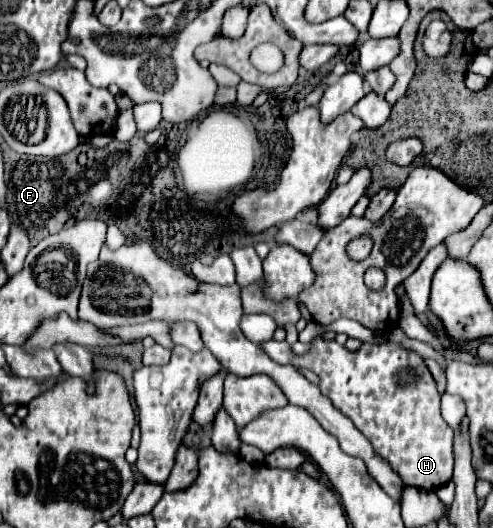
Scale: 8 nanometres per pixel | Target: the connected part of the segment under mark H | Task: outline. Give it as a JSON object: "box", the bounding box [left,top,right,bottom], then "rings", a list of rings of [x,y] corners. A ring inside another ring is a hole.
{"box":[258,333,454,491],"rings":[[[322,333],[310,341],[310,351],[304,355],[294,355],[286,341],[270,339],[258,347],[280,365],[298,365],[314,371],[320,377],[320,391],[370,439],[376,453],[390,461],[404,483],[432,491],[452,479],[454,433],[440,415],[436,383],[418,353],[406,351],[396,343],[364,343],[360,351],[352,353],[334,339],[324,339]]]}

